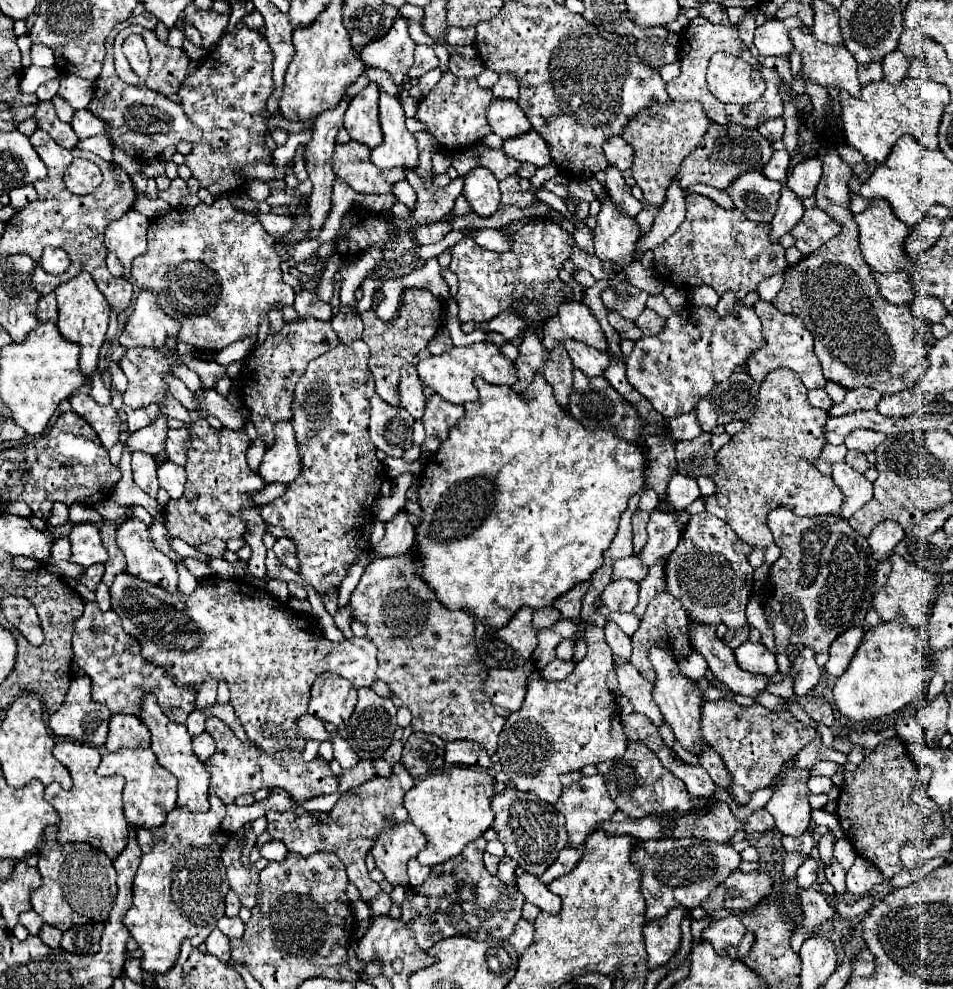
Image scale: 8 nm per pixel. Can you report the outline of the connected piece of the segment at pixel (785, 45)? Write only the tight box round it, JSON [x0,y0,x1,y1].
[756,19,808,55]

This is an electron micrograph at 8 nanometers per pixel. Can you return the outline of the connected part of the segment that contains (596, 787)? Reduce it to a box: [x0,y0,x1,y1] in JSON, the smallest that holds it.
[556,777,618,847]

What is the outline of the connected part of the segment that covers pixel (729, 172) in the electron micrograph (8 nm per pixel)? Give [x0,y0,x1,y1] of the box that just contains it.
[678,123,774,191]

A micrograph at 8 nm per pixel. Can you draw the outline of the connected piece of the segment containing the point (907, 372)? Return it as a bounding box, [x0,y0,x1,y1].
[772,143,936,397]

